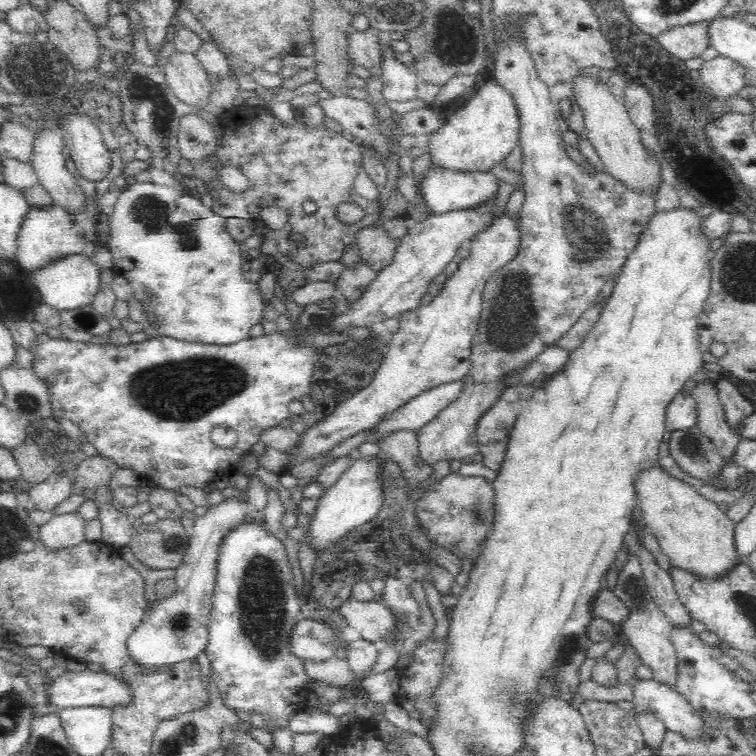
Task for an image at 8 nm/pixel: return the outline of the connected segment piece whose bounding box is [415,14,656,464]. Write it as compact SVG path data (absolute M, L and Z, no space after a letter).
M499 16L495 19L497 28L501 30L501 36L498 37L498 55L495 61L494 74L491 79L495 80L497 84L511 96L512 103L517 109L519 117L519 142L521 142L522 150L524 151L524 164L521 174L526 181L526 192L523 207L519 210L519 219L521 220L521 245L518 254L507 262L504 266L490 274L490 278L486 280L485 286L482 291L479 324L474 336L470 342L470 356L468 356L468 372L466 376L460 380L460 392L456 394L454 400L450 400L444 408L440 409L434 418L427 422L422 428L415 430L420 456L428 463L434 464L442 459L460 459L468 461L473 454L478 453L477 443L477 424L478 421L496 404L500 397L506 392L507 388L516 384L515 380L527 369L528 365L532 365L534 361L545 351L549 346L556 345L557 342L573 328L573 325L584 314L584 311L593 305L600 290L604 288L604 284L608 282L608 278L615 274L616 270L625 264L629 259L630 254L634 252L636 245L639 243L639 236L643 233L649 225L651 218L656 214L654 209L655 198L646 194L635 194L624 190L620 182L613 180L610 176L606 175L603 171L596 178L591 178L583 174L576 163L572 163L564 150L560 149L560 133L557 125L557 111L558 107L551 104L549 100L549 88L541 82L538 72L535 68L535 63L532 58L532 53L528 49L528 38L526 38L525 24L523 22L513 22L507 16Z

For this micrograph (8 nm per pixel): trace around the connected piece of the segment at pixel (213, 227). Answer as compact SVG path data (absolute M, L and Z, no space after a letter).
M136 182L128 184L128 188L119 194L113 210L108 216L111 228L109 250L112 254L114 268L129 282L133 289L133 297L139 300L142 308L146 312L146 316L149 317L148 324L157 329L158 333L174 338L186 338L194 342L217 345L232 344L238 342L238 340L248 338L252 326L263 320L264 313L262 313L259 285L248 281L242 272L242 262L245 260L244 256L242 256L242 251L245 248L244 244L232 239L230 232L228 232L226 217L213 212L213 209L212 216L208 216L208 218L196 218L196 220L191 220L184 224L170 224L168 222L168 213L166 212L168 204L158 200L158 192L164 192L164 188L168 188L168 186L164 186L164 184L153 184L153 182Z

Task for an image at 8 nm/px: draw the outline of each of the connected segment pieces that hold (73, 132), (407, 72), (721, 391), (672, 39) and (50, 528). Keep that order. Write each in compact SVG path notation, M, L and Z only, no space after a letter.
M67 115L67 117L64 124L60 125L60 128L67 132L64 137L65 146L71 150L69 157L72 158L76 165L76 170L78 171L76 175L78 174L80 178L84 178L88 182L94 182L94 184L102 182L112 170L111 150L103 143L100 130L91 119L85 116L80 117L79 115Z
M376 34L377 44L379 47L379 52L381 52L381 62L379 63L379 68L377 73L379 74L379 79L381 80L381 99L385 101L410 101L416 93L417 84L417 74L414 70L404 66L398 56L396 56L396 49L392 47L392 40L386 34Z
M719 379L716 383L726 425L740 437L743 422L753 413L753 405L727 379Z
M713 20L682 24L662 32L662 35L657 37L657 41L670 55L682 60L700 57L708 47L712 46L712 39L710 39L712 25Z
M80 510L71 514L54 515L39 527L42 543L52 549L78 546L86 542L85 530L88 520Z

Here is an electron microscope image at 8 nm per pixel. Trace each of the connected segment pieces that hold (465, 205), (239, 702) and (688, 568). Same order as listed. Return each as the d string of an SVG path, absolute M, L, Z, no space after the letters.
M430 170L428 180L424 182L425 203L434 214L443 215L456 211L478 211L482 207L492 206L498 196L498 180L491 172L484 174L445 174Z
M241 525L236 528L234 532L230 532L230 535L222 542L215 579L215 588L213 593L213 608L210 611L209 624L208 624L208 642L204 652L208 659L210 659L210 665L212 666L212 682L218 690L218 697L224 704L224 707L234 712L244 712L244 714L260 714L262 722L264 722L264 730L268 730L270 734L274 734L277 730L288 729L290 721L293 716L302 712L308 704L308 693L310 691L311 679L308 677L308 672L304 669L305 661L296 657L292 653L292 637L300 619L301 614L301 600L298 598L298 594L294 586L294 577L292 574L291 564L287 559L285 547L278 540L275 540L272 536L269 536L263 529L263 525Z
M660 466L652 467L638 477L637 496L638 513L644 519L645 529L656 537L672 568L714 584L742 564L736 549L735 523L718 509L717 503L706 500L688 483L671 477Z

